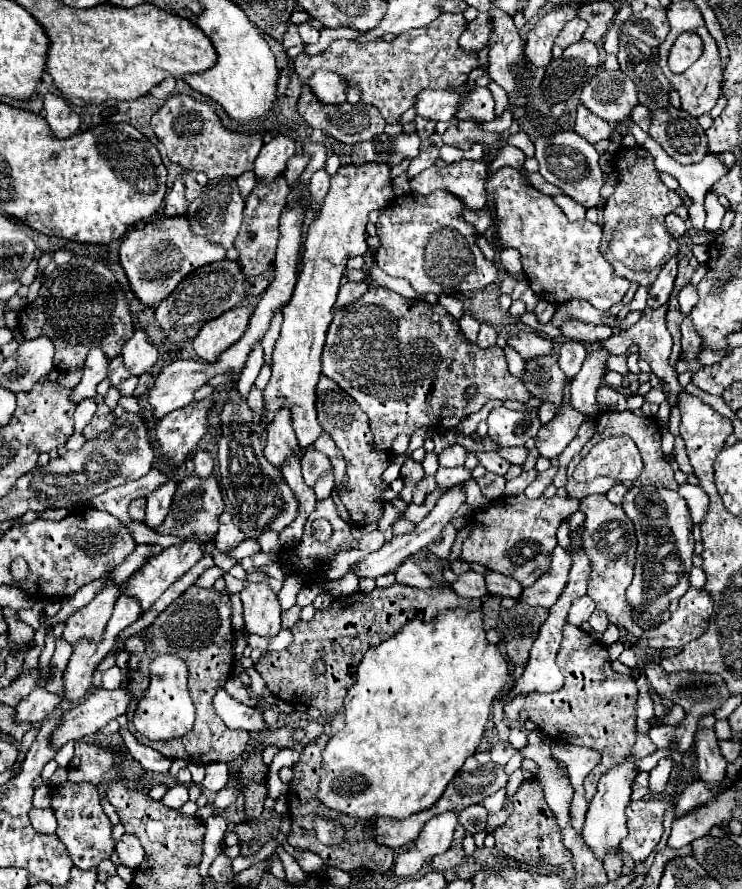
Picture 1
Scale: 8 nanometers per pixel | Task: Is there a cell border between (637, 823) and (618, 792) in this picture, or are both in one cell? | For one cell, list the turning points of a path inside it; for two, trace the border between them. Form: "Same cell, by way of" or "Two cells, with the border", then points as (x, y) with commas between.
Two cells, with the border (620, 850), (620, 843), (628, 836), (629, 833), (629, 829), (627, 826), (626, 809), (628, 808), (628, 805), (631, 803), (631, 800)

